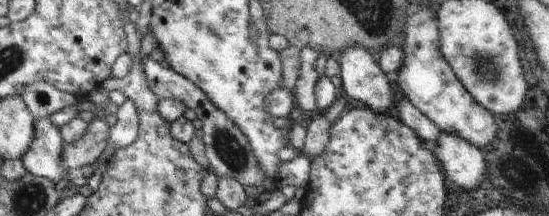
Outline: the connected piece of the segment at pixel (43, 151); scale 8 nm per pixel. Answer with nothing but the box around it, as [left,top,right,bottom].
[20,116,67,186]

